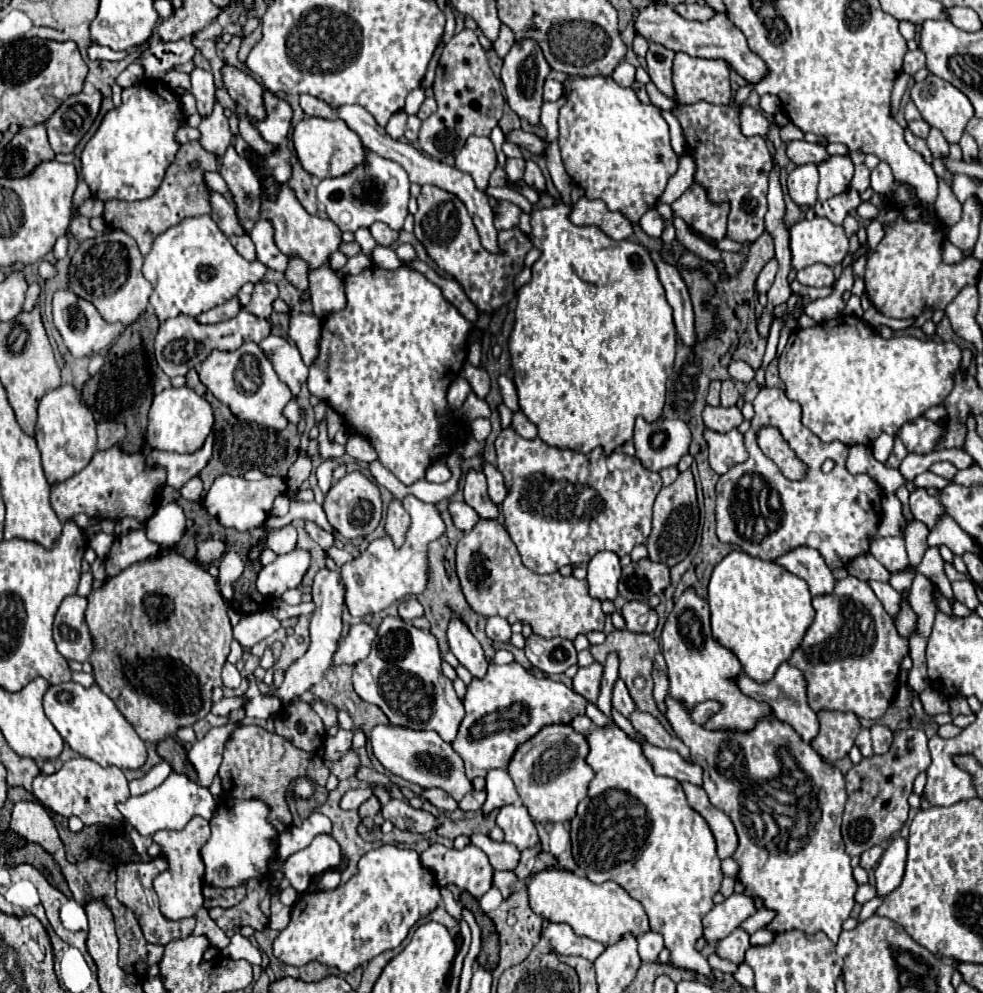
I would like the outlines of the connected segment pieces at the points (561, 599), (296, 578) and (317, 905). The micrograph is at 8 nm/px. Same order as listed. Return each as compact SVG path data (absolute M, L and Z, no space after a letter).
M480 519L476 527L458 541L456 571L462 593L470 607L484 615L500 615L510 623L522 621L532 627L536 635L546 639L564 637L574 641L578 635L602 631L604 613L600 601L588 595L588 583L576 577L562 577L560 573L540 575L524 567L516 545L510 541L504 525L494 519Z
M294 549L288 555L276 557L274 563L260 569L256 577L258 593L268 603L272 603L274 599L282 597L288 589L294 589L300 585L308 565L310 565L310 555L302 549Z
M382 845L380 849L368 851L358 863L358 873L336 889L304 891L298 895L296 903L292 905L288 927L282 929L274 939L274 957L288 965L306 965L310 961L318 961L322 965L336 967L342 973L350 973L380 955L382 951L398 947L406 939L412 925L418 919L430 915L440 899L442 895L436 879L428 869L420 865L420 855L416 851Z

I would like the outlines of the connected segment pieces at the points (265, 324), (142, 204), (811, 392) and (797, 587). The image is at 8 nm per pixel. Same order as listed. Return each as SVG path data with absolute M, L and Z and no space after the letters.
M240 309L240 313L234 319L218 323L218 325L200 325L198 321L194 321L192 317L186 317L186 315L174 317L174 319L164 321L156 333L156 341L154 341L156 361L168 377L186 375L188 369L198 367L210 355L212 349L234 351L246 341L260 343L264 337L270 335L270 331L272 331L270 319L260 319L252 313L248 313L246 309Z
M192 143L190 145L190 155L194 155L192 151L200 151L200 167L192 169L192 167L170 167L166 171L166 177L162 181L162 185L158 187L158 191L148 197L148 199L142 199L142 201L134 201L134 203L128 203L128 201L106 201L104 203L104 221L108 227L112 229L120 229L124 233L128 233L130 237L136 239L138 243L138 249L142 255L146 255L152 247L152 241L164 233L166 229L178 225L182 219L186 217L198 217L198 215L204 215L204 213L210 213L210 203L206 201L206 185L204 185L204 167L214 167L214 171L218 169L218 159L212 155L212 153L206 153L204 149L200 149L198 143Z
M836 317L836 319L830 319L826 323L818 323L810 329L798 329L792 333L792 337L788 337L788 343L780 355L780 361L778 361L778 369L780 369L780 379L786 383L786 397L800 403L802 405L802 423L824 443L830 443L830 441L840 441L844 445L872 445L874 439L880 435L880 433L890 433L890 435L896 435L898 429L906 423L906 421L912 421L912 419L918 419L928 407L934 407L934 405L940 405L946 395L952 391L954 383L952 383L952 373L960 367L960 361L962 361L962 351L956 343L936 343L936 341L920 341L916 337L910 337L910 335L902 335L902 337L892 337L892 339L882 339L872 327L868 327L862 319L858 317Z
M732 551L714 567L708 585L714 641L738 657L742 671L750 679L766 683L774 677L778 665L792 657L814 619L810 599L808 585L800 577L786 573L772 561Z

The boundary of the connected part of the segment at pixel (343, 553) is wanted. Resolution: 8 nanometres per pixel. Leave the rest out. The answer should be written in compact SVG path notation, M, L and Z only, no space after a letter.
M335 546L325 552L329 554L338 567L342 567L346 561L352 561L352 559L354 559L354 555L350 555L346 550L338 549Z

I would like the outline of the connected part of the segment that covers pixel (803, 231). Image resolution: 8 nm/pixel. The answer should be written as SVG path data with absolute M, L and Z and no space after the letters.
M826 217L802 219L790 229L790 253L792 269L804 269L814 263L828 267L840 263L848 253L848 237L844 227L832 225Z

